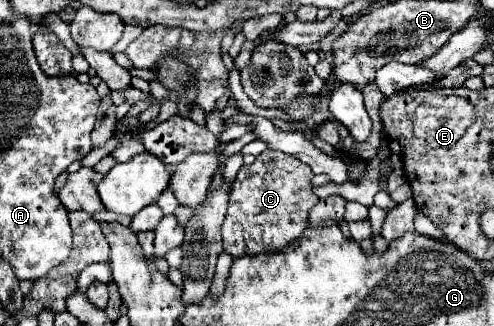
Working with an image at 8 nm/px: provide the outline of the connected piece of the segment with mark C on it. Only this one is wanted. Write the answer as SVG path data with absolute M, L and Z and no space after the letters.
M266 150L260 156L256 156L254 164L242 166L232 186L230 208L222 224L224 250L234 258L254 256L262 250L280 250L292 240L300 238L302 232L308 228L308 210L312 208L312 204L318 204L318 198L312 194L312 184L310 184L312 176L314 172L304 162L276 150Z

